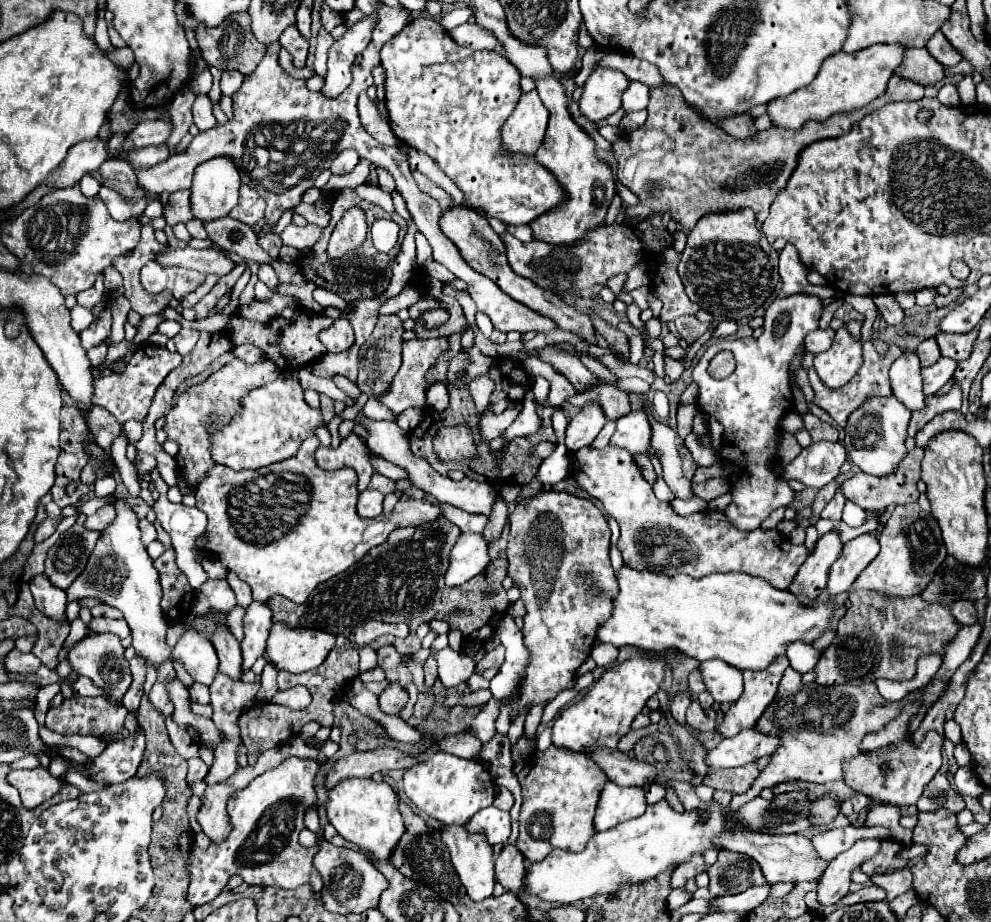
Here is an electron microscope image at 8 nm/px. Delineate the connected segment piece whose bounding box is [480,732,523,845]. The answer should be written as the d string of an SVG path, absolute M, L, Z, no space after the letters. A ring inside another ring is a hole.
M496 732L490 742L484 742L484 744L482 744L480 758L488 760L491 763L489 772L495 785L505 786L514 796L515 803L510 810L512 830L508 843L515 845L519 836L518 821L523 798L517 776L511 771L513 762L510 754L510 740L508 740L508 734Z

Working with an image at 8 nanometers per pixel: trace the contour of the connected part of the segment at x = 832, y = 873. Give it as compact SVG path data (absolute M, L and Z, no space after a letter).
M868 838L868 840L858 840L852 848L840 852L834 860L830 860L828 868L824 870L818 886L818 900L824 906L838 904L840 898L848 894L850 882L852 882L852 872L862 866L864 860L876 856L880 852L880 838Z

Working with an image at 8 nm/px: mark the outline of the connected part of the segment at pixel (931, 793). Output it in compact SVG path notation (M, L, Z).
M936 774L924 788L922 798L918 800L918 810L920 812L930 812L930 810L938 810L938 808L946 808L950 812L960 812L964 808L964 800L962 796L952 788L952 784L948 782L948 778L944 774Z

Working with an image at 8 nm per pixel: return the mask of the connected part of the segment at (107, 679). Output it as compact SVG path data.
M94 632L86 634L82 640L72 644L66 660L70 662L72 672L88 676L96 686L100 686L108 694L112 694L114 700L120 700L132 682L130 668L124 658L124 646L120 644L120 638L116 634L94 634Z

